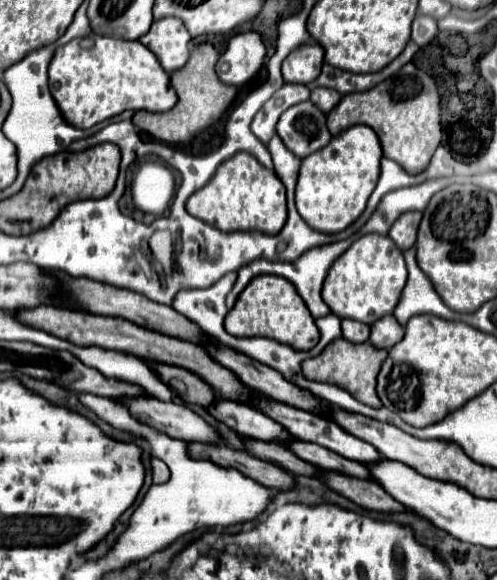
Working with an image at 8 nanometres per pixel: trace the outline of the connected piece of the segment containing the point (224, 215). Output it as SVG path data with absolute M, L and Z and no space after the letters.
M237 153L231 159L223 161L217 167L217 175L211 177L211 181L195 191L187 201L187 211L205 221L207 225L213 225L221 231L261 231L261 233L277 233L287 221L287 203L285 203L285 187L275 175L275 171L265 169L253 155L249 153Z

